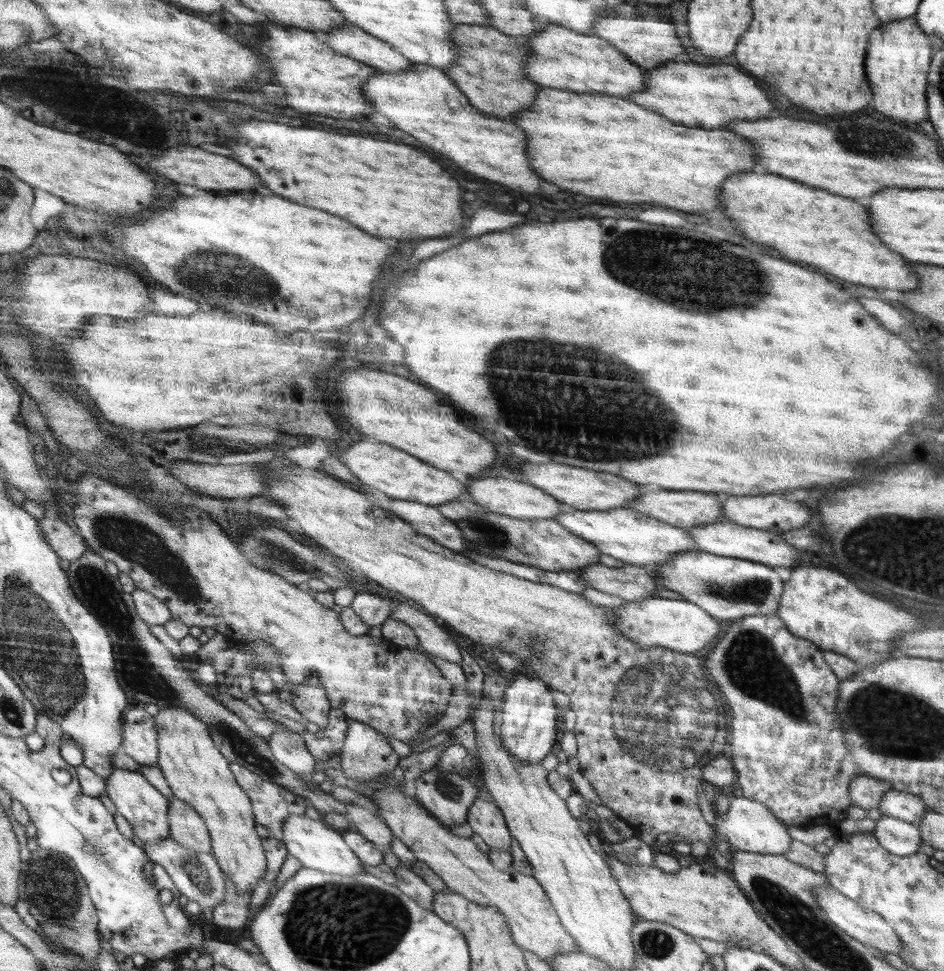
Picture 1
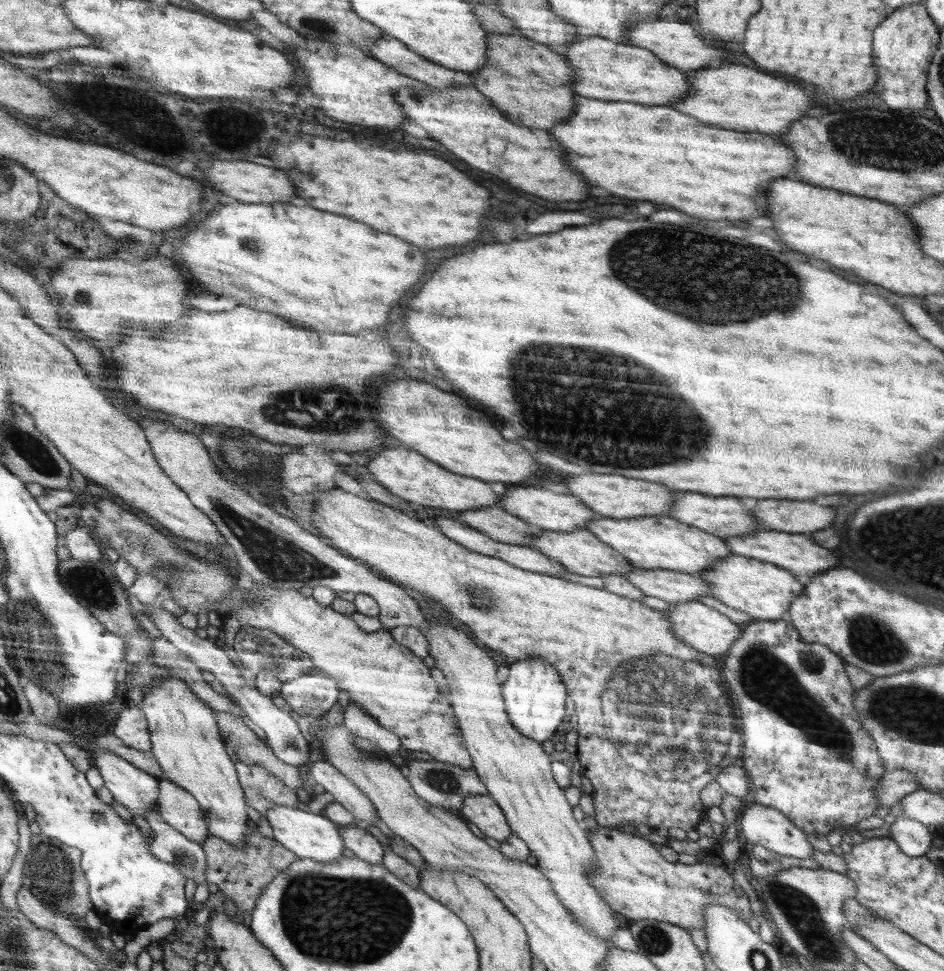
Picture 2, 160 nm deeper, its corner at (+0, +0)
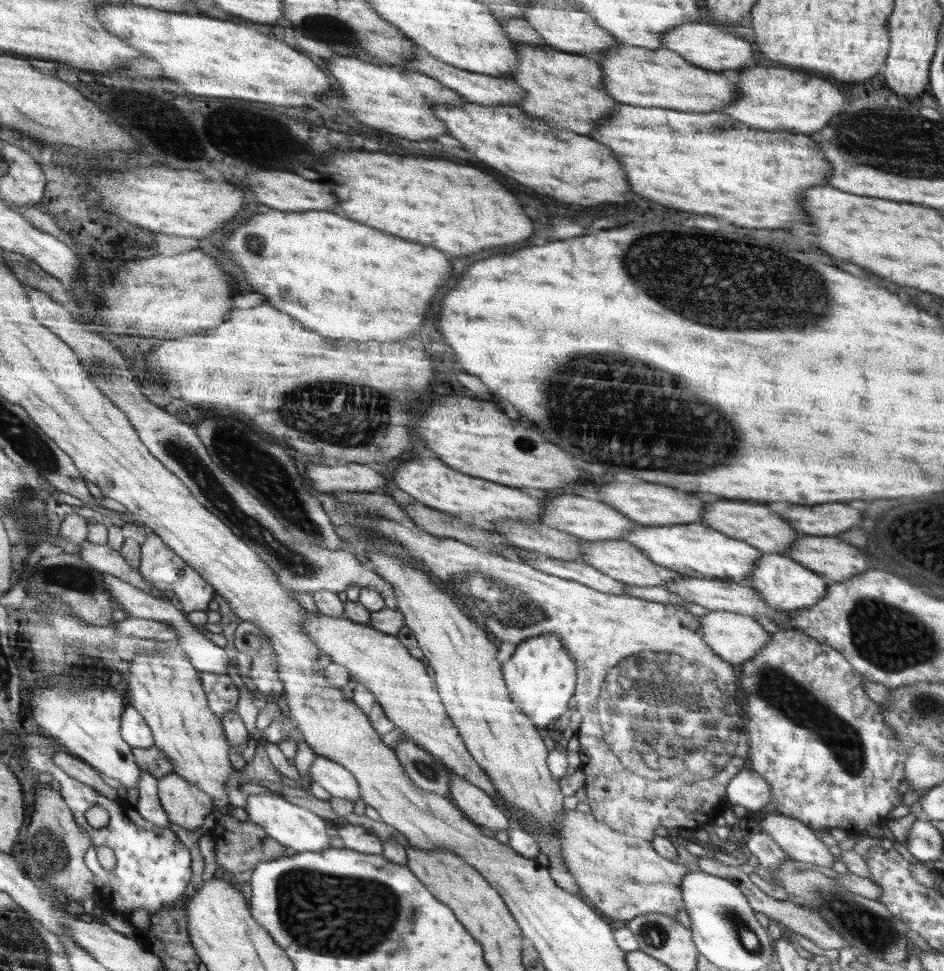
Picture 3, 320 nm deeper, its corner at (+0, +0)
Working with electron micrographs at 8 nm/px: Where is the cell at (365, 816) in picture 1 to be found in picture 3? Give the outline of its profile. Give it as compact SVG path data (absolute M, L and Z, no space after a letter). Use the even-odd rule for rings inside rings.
M317 756L309 768L311 781L320 784L332 797L355 802L360 798L359 786L354 775L328 758Z

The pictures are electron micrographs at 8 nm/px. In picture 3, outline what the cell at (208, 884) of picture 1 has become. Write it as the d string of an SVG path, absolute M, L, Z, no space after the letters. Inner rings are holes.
M143 771L137 788L139 789L139 801L135 808L140 811L140 816L147 818L148 822L153 822L156 826L167 828L170 820L166 811L161 807L157 793L157 778Z

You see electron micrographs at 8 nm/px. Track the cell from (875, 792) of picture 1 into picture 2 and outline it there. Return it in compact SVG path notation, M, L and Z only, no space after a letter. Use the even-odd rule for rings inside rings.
M904 769L885 773L875 786L875 797L879 806L892 807L907 794L920 789L921 786L917 780L918 778Z

